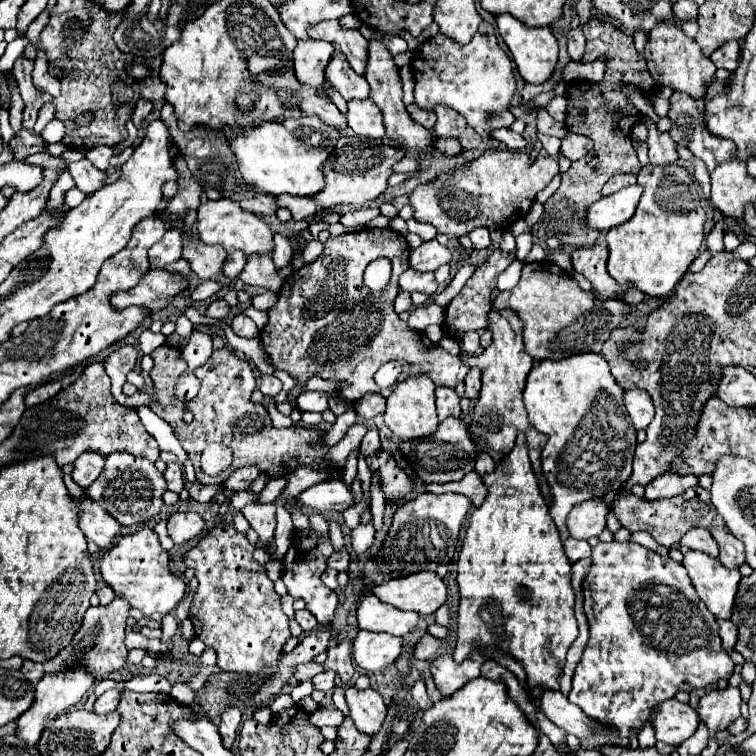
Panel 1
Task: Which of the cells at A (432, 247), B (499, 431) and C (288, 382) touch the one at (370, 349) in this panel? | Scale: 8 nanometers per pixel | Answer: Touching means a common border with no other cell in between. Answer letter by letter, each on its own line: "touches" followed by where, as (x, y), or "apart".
A: touches (408, 258)
B: touches (463, 362)
C: touches (282, 369)

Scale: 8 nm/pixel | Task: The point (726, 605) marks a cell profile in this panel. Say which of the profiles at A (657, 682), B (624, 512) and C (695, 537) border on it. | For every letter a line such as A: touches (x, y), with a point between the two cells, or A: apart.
A: touches (696, 592)
B: touches (725, 566)
C: touches (704, 553)

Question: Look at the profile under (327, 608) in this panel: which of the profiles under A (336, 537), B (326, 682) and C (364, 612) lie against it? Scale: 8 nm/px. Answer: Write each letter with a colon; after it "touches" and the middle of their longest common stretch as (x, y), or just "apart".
A: touches (331, 544)
B: apart
C: apart

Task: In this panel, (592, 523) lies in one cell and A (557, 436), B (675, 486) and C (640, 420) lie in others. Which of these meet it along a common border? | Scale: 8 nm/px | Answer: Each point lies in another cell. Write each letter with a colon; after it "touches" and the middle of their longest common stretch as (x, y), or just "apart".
A: touches (572, 508)
B: apart
C: apart

